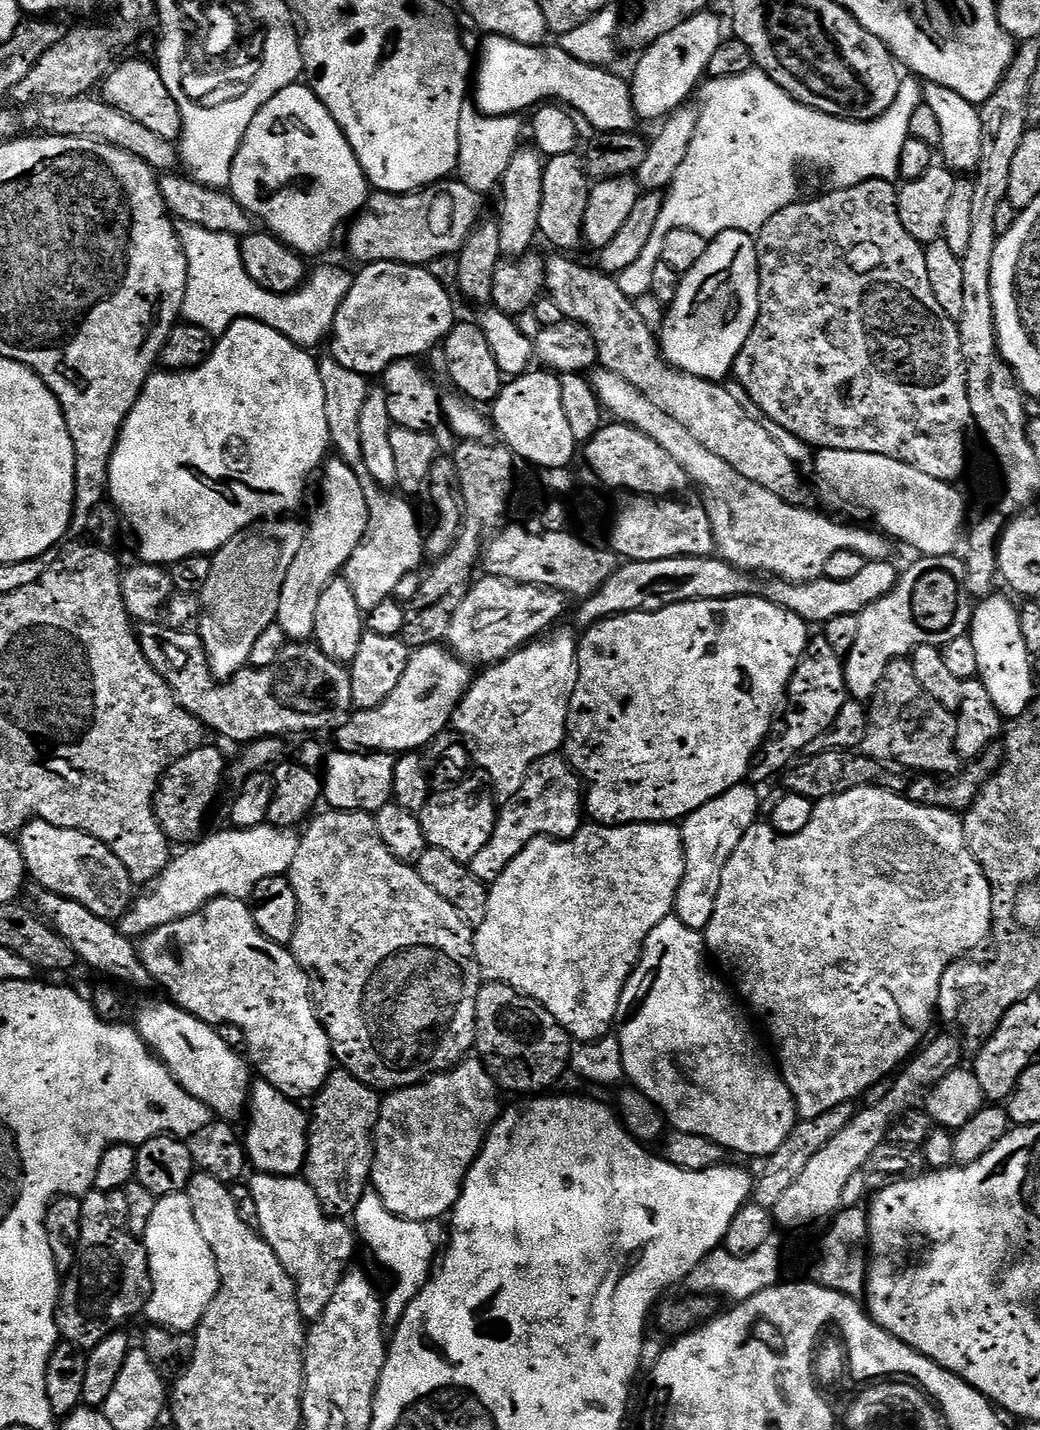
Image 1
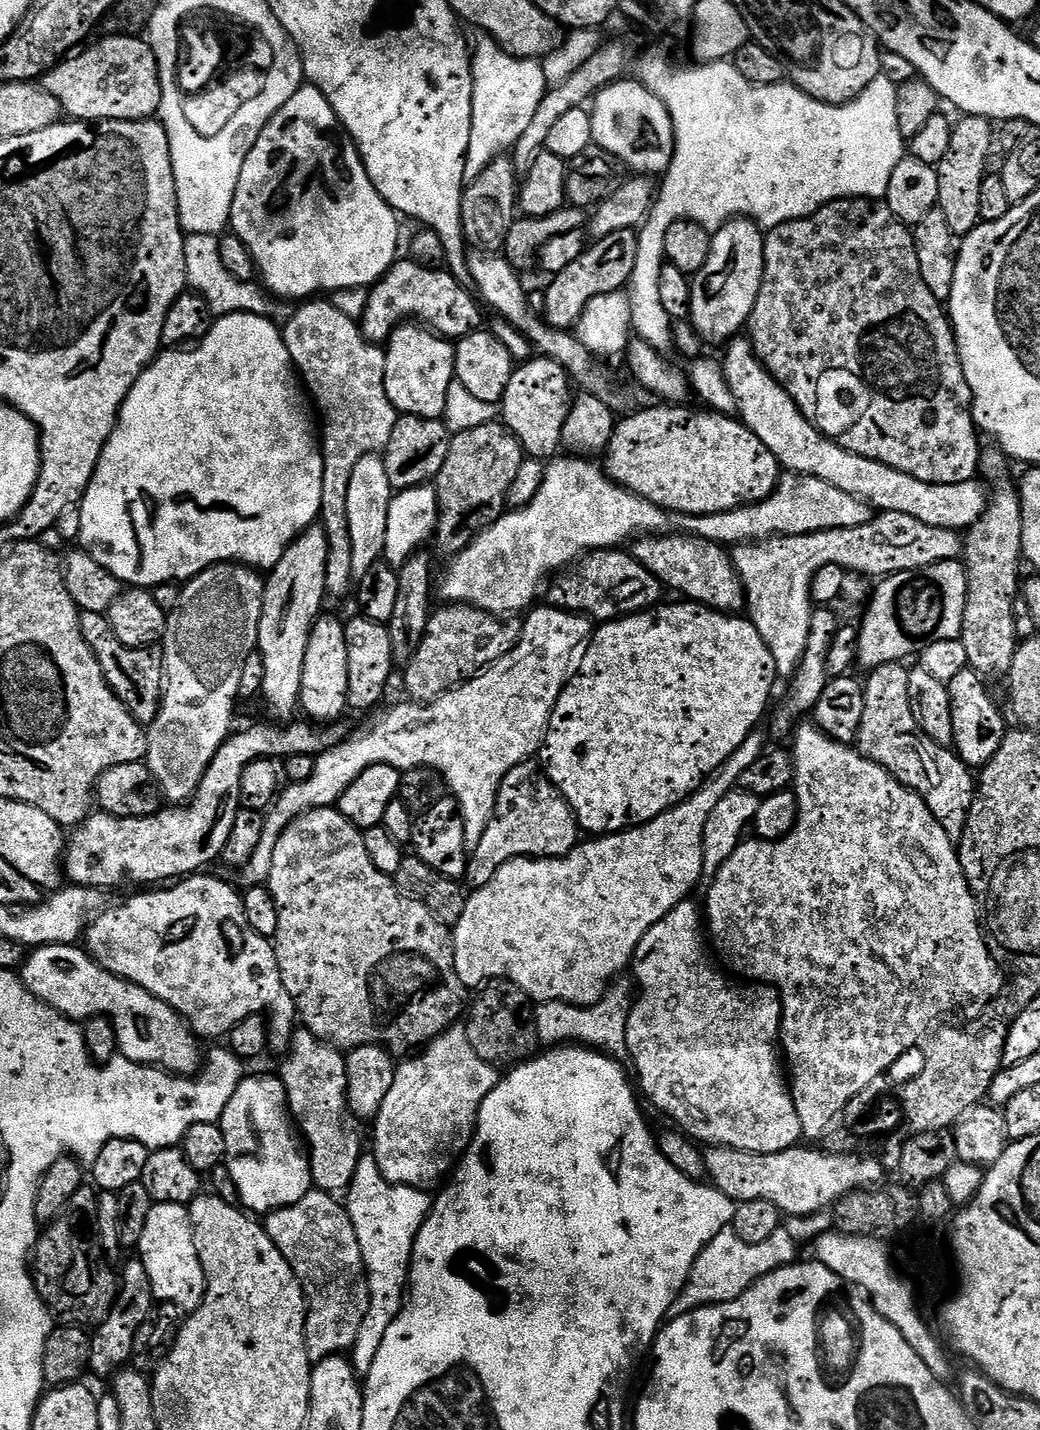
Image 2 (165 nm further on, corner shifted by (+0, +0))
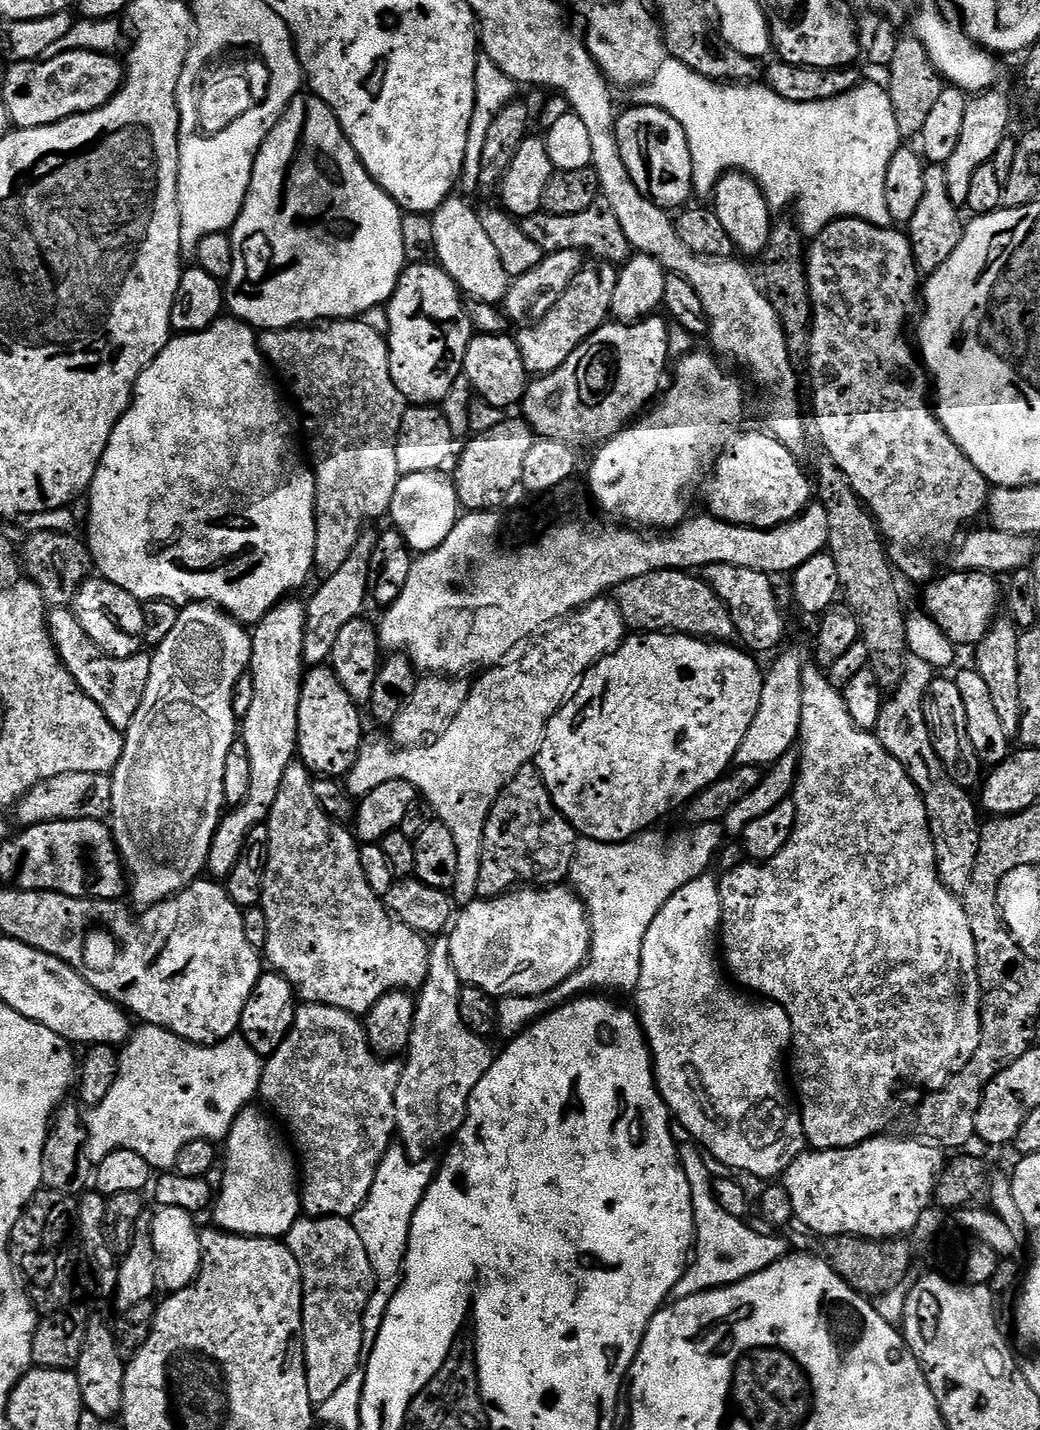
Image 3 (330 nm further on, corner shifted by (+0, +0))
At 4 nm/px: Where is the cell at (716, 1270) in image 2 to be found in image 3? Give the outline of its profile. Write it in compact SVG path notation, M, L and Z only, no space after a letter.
M695 1143L679 1145L680 1165L686 1174L686 1182L690 1182L692 1209L694 1210L694 1251L690 1256L688 1269L682 1274L678 1286L674 1286L671 1294L673 1301L685 1300L694 1294L709 1292L715 1288L725 1288L731 1284L742 1282L778 1262L789 1255L790 1248L783 1240L783 1235L759 1232L751 1228L748 1222L734 1218L734 1214L726 1214L722 1206L718 1206L716 1195L712 1189L714 1175L708 1169L709 1161L705 1153Z

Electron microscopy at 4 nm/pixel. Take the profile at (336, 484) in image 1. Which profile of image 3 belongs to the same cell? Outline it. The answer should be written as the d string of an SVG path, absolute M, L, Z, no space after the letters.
M285 598L270 609L251 633L250 674L254 678L254 702L250 714L242 718L242 739L250 754L250 794L246 802L231 809L216 828L207 867L207 871L216 878L228 877L230 870L234 870L234 862L238 862L242 854L246 834L250 834L254 826L267 821L274 798L278 798L282 774L286 774L286 766L293 764L298 756L298 702L300 685L306 675L304 631L308 609L303 599L292 599L296 598Z

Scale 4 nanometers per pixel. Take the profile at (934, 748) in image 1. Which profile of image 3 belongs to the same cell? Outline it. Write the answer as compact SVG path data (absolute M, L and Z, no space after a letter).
M911 654L907 655L902 680L896 688L891 689L890 695L885 699L874 734L880 739L883 748L904 767L906 774L924 797L928 825L936 851L936 869L950 891L962 894L972 884L974 866L978 862L982 820L976 817L978 804L973 797L972 800L968 797L971 796L969 789L958 786L954 778L950 778L946 766L942 766L938 754L934 754L930 730L924 717L926 690L930 690L933 678L934 669L930 662Z

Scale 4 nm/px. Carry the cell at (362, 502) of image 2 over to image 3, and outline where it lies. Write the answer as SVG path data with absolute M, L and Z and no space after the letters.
M365 530L360 533L358 542L346 558L346 563L334 570L334 574L323 581L324 585L312 596L312 601L307 601L308 617L306 618L306 630L304 631L304 663L308 666L320 666L331 657L334 650L334 642L338 633L346 622L354 622L361 619L364 603L369 603L368 575L370 574L370 554L374 554L377 533Z

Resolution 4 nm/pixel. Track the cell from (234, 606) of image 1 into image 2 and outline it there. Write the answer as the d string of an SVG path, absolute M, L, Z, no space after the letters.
M215 564L193 576L180 588L178 606L167 613L162 641L162 676L166 683L162 688L158 714L146 728L146 763L163 799L173 805L180 806L192 799L214 754L218 754L222 742L226 742L233 731L232 715L238 705L242 666L246 666L246 658L250 658L250 654L258 648L265 583L265 577L246 564Z

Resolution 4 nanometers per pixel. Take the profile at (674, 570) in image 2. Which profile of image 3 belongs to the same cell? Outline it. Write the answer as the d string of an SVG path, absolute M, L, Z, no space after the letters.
M729 564L706 566L702 569L702 575L705 582L716 591L718 598L726 602L736 623L737 633L745 640L743 643L756 654L772 651L775 653L775 648L788 636L788 620L784 617L784 608L780 605L779 598L776 597L776 588L772 585L773 577L767 572L746 570L746 566Z

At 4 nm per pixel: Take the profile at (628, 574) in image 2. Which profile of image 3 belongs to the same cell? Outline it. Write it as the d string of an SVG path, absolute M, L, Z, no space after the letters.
M658 570L619 584L614 590L614 603L618 606L625 625L640 634L669 631L713 642L732 642L738 636L736 623L726 602L718 598L703 575L688 570Z

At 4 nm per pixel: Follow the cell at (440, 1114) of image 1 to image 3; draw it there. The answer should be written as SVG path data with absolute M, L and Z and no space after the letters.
M447 938L433 939L430 944L430 970L426 982L418 990L416 996L416 1013L414 1014L414 1030L410 1034L408 1051L402 1060L400 1082L394 1098L396 1113L396 1131L399 1143L412 1160L423 1160L429 1155L431 1148L440 1143L451 1141L464 1124L468 1113L468 1099L474 1094L474 1086L482 1082L486 1070L490 1070L494 1052L488 1049L489 1041L476 1036L462 1022L460 1013L461 983L458 970L454 970L454 962L450 958L450 942Z

